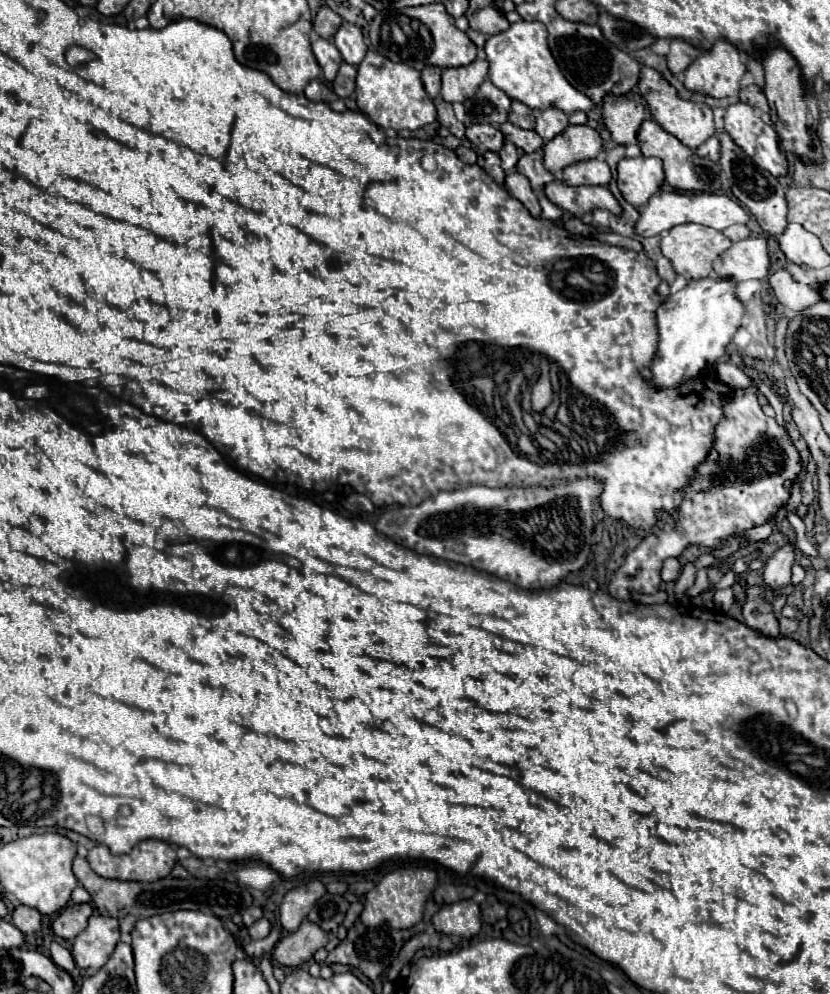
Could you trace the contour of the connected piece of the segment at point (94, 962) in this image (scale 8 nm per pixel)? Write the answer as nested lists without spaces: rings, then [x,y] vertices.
[[[93,914],[87,928],[73,940],[71,954],[79,968],[99,970],[119,942],[119,920]]]

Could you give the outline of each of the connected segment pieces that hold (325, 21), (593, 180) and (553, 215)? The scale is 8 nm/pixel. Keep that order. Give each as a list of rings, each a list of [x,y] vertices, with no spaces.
[[[321,6],[317,16],[315,16],[315,22],[313,22],[313,30],[321,36],[321,38],[331,38],[337,28],[341,26],[341,16],[337,16],[331,8],[327,6]]]
[[[597,156],[591,160],[581,160],[563,170],[563,180],[569,186],[583,186],[583,184],[597,184],[607,186],[611,180],[611,170],[607,162]]]
[[[539,194],[539,202],[541,202],[541,208],[543,208],[543,218],[557,220],[557,218],[563,216],[563,210],[557,204],[553,204],[545,194]]]

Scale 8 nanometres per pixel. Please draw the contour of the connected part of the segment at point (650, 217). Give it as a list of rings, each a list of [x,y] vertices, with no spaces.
[[[655,192],[649,202],[639,210],[639,220],[635,224],[637,236],[657,236],[661,232],[671,230],[677,224],[695,222],[715,230],[723,230],[731,224],[745,224],[749,220],[747,212],[725,194],[681,194],[681,192]]]

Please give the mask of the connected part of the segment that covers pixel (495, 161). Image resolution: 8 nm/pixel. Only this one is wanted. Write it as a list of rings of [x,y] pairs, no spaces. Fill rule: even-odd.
[[[485,152],[479,156],[477,164],[481,168],[485,168],[485,172],[489,172],[489,176],[493,176],[493,180],[497,180],[497,184],[505,184],[505,176],[507,172],[501,168],[501,158],[497,156],[497,152]]]

